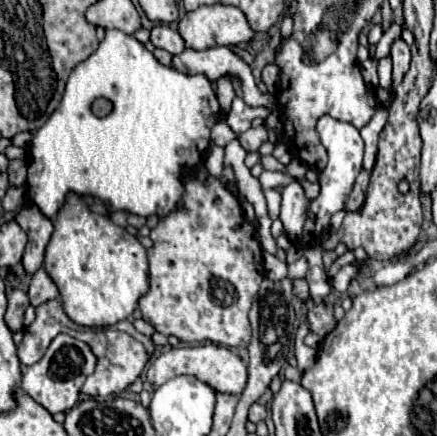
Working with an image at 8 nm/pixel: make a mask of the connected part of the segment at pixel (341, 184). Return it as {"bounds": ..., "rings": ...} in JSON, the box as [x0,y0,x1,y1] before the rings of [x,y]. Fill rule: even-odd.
{"bounds":[299,115,363,245],"rings":[[[325,115],[325,117],[319,119],[317,131],[319,131],[319,137],[321,137],[327,153],[329,153],[329,163],[327,163],[327,167],[319,175],[321,193],[309,205],[309,219],[305,221],[305,229],[303,229],[303,235],[299,237],[299,245],[307,245],[307,237],[309,239],[311,237],[321,237],[321,233],[325,231],[325,227],[329,223],[329,217],[335,211],[341,211],[343,209],[343,203],[347,201],[347,197],[351,193],[351,187],[355,183],[355,177],[361,171],[361,159],[363,159],[363,141],[361,141],[359,131],[353,125],[335,121],[329,115]]]}

